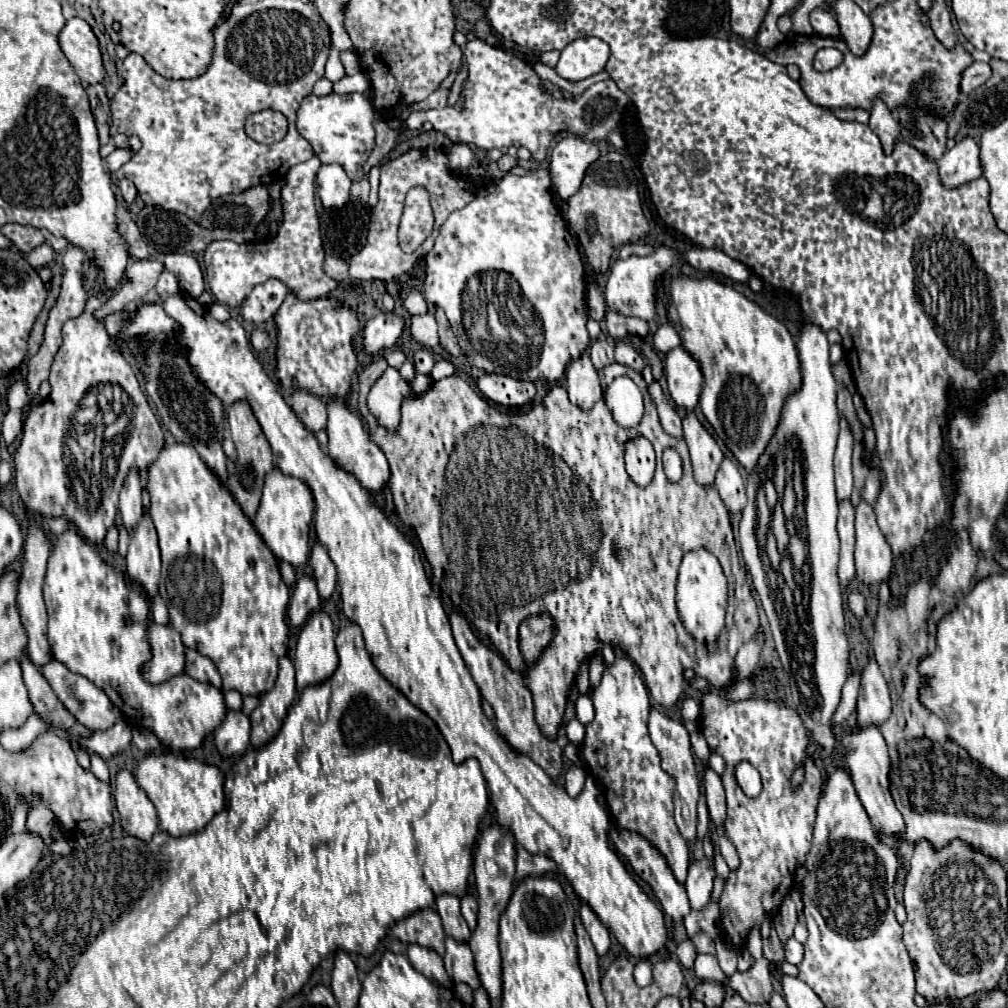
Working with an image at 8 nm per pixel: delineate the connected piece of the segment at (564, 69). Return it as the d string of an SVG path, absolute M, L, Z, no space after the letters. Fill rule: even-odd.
M585 37L569 43L561 51L555 71L569 81L587 79L605 69L609 59L609 45L597 37Z

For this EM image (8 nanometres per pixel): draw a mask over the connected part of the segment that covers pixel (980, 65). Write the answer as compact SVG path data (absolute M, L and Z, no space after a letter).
M973 61L961 77L961 93L967 95L973 89L977 89L979 85L983 85L987 79L991 77L991 67L985 61Z

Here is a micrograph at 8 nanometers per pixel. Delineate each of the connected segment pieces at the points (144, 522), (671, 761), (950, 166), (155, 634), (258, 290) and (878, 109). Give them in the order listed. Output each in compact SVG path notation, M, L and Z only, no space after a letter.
M143 513L135 529L129 533L129 551L127 551L127 573L149 597L157 595L157 583L161 573L159 545L155 525L149 513Z
M651 709L649 715L649 735L653 745L659 749L659 757L663 761L663 771L671 773L671 779L675 781L675 793L673 793L673 803L675 803L675 823L679 833L683 835L685 841L695 841L697 839L697 801L699 801L699 779L697 779L697 769L695 761L691 755L691 743L689 743L689 733L683 727L683 723L669 719L667 715L659 713L657 709Z
M965 137L953 149L947 149L943 157L937 159L937 165L945 187L957 187L983 175L979 145L971 137Z
M149 623L149 643L153 659L145 667L149 683L163 683L185 673L185 645L173 625Z
M269 279L267 283L257 285L245 297L245 301L239 307L239 315L251 323L265 323L273 319L285 297L287 297L287 287L277 279Z
M875 99L875 105L871 109L871 119L869 119L869 127L877 133L877 137L881 139L885 153L891 151L893 143L899 139L899 123L893 117L891 109L887 109L887 105L881 99Z

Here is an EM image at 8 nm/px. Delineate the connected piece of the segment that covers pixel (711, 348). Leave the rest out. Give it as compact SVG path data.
M671 277L671 299L667 319L675 325L683 349L687 349L687 353L691 353L695 361L699 361L699 369L705 379L699 397L699 407L705 419L711 423L717 437L725 441L727 449L735 455L735 459L747 471L753 471L759 455L775 433L783 401L801 385L801 369L793 337L775 317L765 313L759 305L749 301L731 285L719 283L711 277Z

